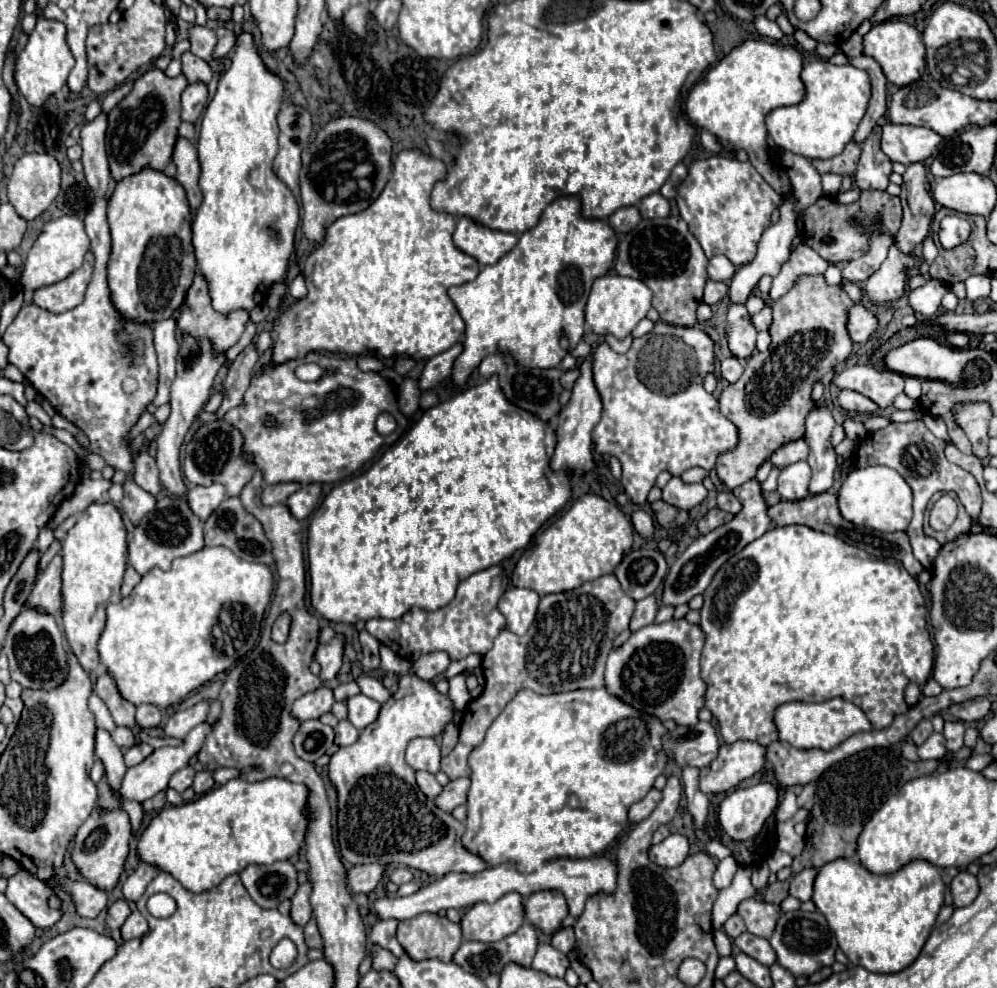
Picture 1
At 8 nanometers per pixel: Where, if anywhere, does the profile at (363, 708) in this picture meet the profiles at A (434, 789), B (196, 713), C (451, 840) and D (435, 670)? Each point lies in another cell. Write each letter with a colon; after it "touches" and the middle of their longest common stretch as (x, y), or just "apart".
A: apart
B: apart
C: touches (373, 720)
D: apart

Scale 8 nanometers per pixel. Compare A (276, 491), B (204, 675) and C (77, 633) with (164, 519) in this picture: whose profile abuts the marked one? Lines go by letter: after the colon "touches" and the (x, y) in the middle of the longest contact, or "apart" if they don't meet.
A: apart
B: touches (172, 561)
C: touches (127, 554)

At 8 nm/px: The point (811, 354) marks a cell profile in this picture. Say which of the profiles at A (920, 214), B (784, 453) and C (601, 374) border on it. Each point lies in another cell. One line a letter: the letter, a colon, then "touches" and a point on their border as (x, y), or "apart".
A: apart
B: touches (785, 443)
C: touches (735, 427)

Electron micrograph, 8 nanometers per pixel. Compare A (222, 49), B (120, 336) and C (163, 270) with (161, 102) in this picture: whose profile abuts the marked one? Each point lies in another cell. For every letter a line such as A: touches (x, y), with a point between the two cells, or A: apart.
A: apart
B: touches (106, 149)
C: touches (137, 172)

